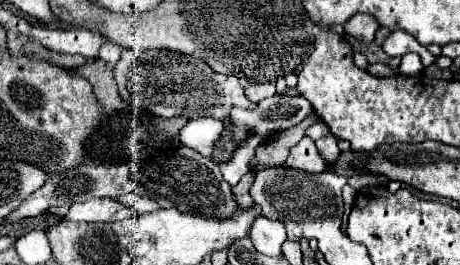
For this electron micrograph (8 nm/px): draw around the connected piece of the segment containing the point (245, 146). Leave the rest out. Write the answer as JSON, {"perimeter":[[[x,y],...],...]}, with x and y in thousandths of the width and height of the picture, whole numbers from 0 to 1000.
{"perimeter":[[[539,513],[530,528],[509,528],[517,543],[513,574],[504,581],[500,611],[491,619],[478,619],[478,642],[483,642],[483,664],[487,679],[500,694],[500,702],[513,702],[522,687],[522,672],[539,649],[539,611],[543,596],[552,589],[552,558],[561,543],[570,543],[574,528],[561,521],[561,513]]]}

